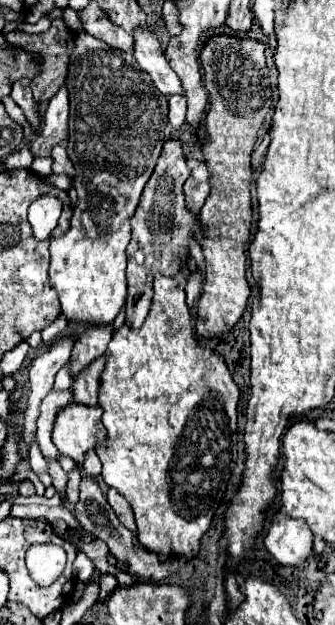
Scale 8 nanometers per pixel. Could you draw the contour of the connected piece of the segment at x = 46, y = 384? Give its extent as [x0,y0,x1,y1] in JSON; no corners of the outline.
[21,339,73,449]

